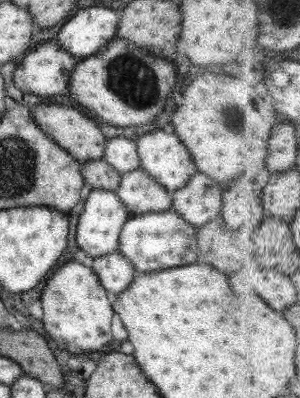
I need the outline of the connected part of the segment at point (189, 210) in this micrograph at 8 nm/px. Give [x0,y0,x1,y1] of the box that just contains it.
[170,174,222,226]

